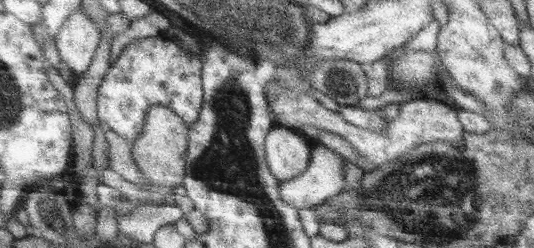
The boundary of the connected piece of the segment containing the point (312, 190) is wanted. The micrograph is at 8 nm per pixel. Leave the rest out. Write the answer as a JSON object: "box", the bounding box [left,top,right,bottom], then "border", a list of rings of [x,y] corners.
{"box":[280,142,346,209],"border":[[[314,142],[308,170],[294,180],[280,183],[282,196],[298,209],[322,205],[328,198],[346,190],[344,173],[342,157]]]}

